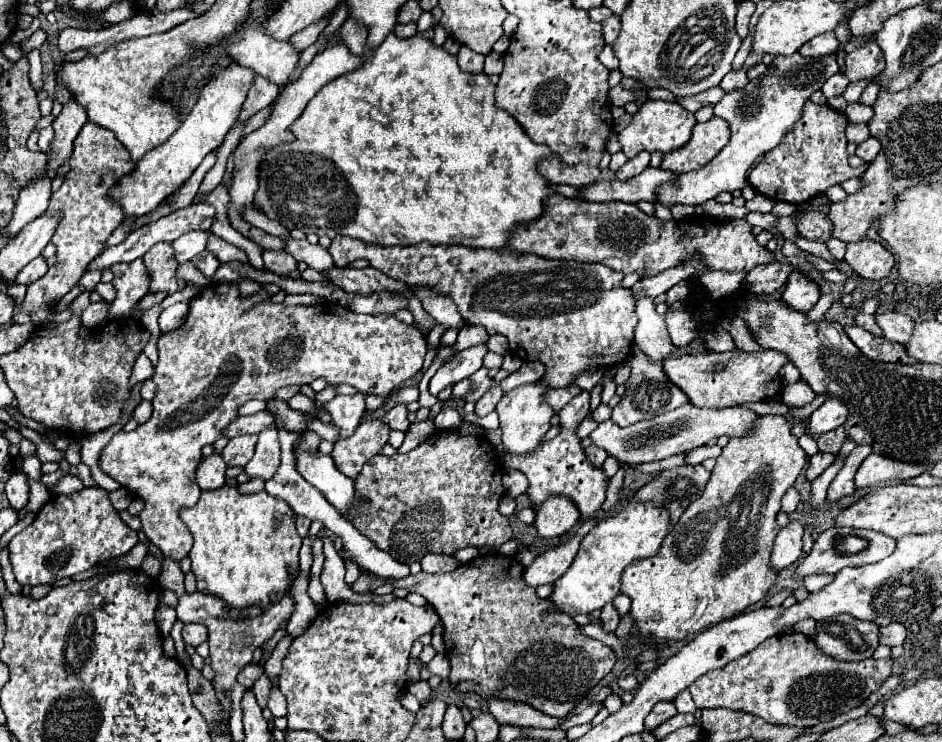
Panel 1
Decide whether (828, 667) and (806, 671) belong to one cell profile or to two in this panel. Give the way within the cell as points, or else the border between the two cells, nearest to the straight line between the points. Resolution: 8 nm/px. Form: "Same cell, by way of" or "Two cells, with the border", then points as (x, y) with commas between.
Same cell, by way of (817, 668)

